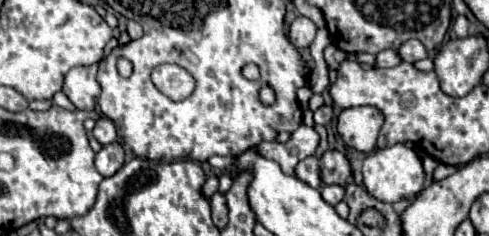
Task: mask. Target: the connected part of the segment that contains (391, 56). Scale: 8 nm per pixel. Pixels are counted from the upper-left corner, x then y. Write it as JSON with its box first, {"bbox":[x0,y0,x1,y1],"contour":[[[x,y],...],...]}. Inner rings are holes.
{"bbox":[376,50,402,68],"contour":[[[382,50],[378,56],[376,56],[376,68],[392,68],[396,64],[400,64],[402,58],[398,56],[396,50]]]}

